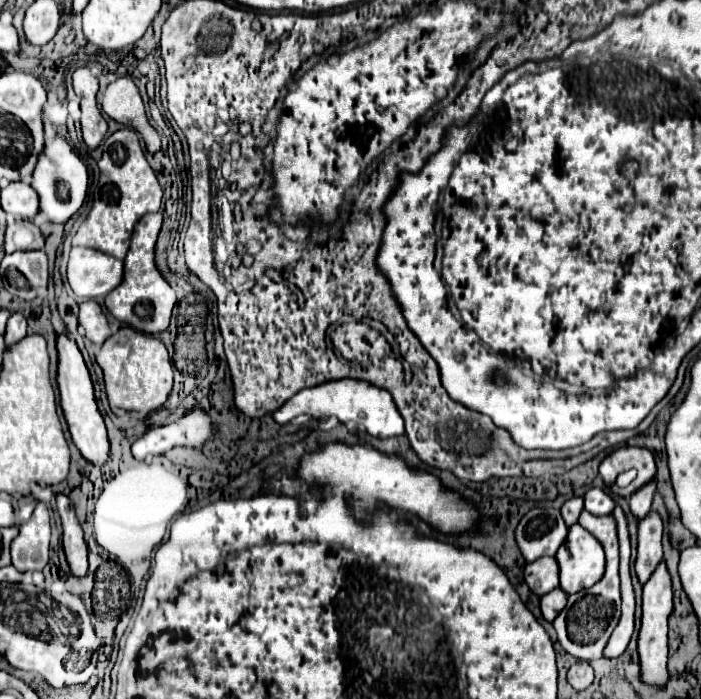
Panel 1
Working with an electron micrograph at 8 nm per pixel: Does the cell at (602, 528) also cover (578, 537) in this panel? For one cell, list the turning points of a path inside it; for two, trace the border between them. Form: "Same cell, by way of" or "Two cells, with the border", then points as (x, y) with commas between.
Two cells, with the border (568, 595), (594, 586), (601, 580), (606, 568), (605, 550), (603, 550), (601, 542), (578, 523)

